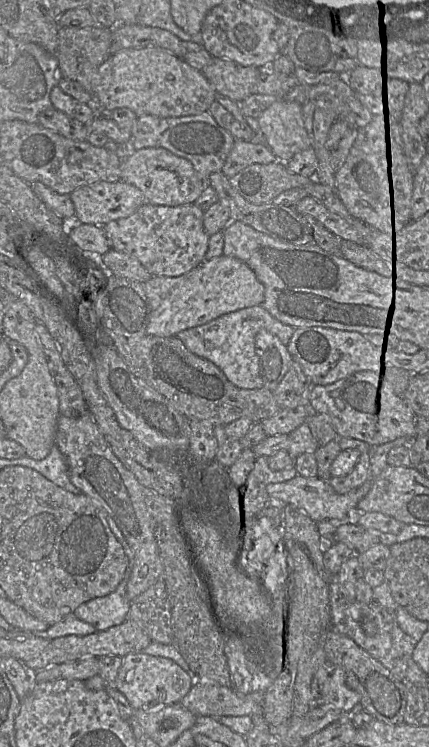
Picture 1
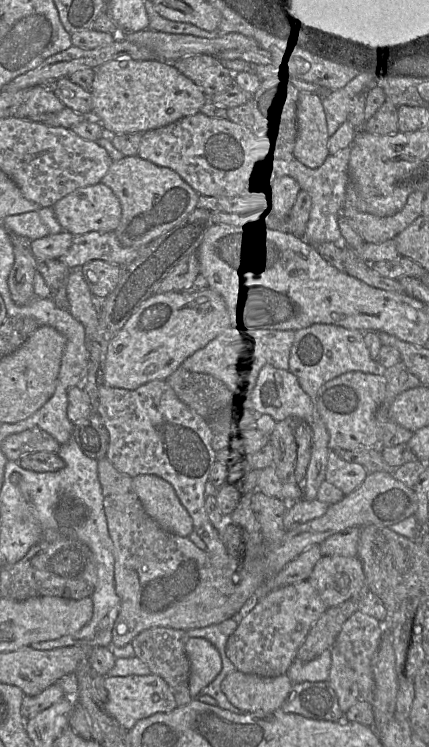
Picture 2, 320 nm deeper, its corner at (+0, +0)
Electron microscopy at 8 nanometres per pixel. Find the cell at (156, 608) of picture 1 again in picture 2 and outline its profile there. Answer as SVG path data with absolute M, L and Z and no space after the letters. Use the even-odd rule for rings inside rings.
M153 627L138 634L132 641L135 656L147 665L150 672L161 677L170 687L177 706L184 706L193 699L189 692L189 660L185 644L189 637L180 629Z

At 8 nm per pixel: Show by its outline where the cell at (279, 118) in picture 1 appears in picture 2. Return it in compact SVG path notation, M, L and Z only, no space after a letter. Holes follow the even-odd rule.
M304 93L298 120L298 140L294 148L295 159L308 168L319 168L330 155L328 140L321 98Z

